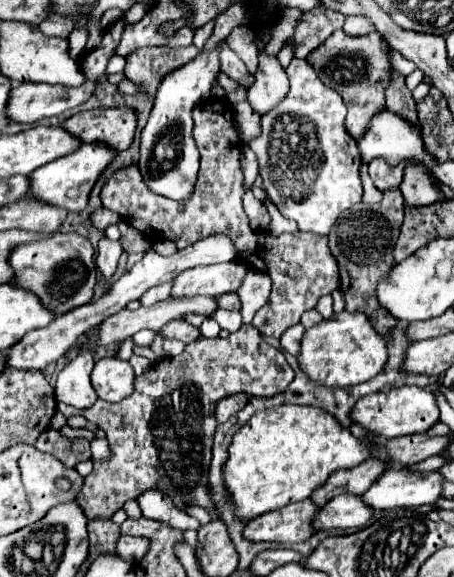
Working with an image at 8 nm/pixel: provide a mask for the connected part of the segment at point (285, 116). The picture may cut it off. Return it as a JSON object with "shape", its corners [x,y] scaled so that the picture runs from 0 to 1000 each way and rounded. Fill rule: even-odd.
{"shape":[[[643,102],[630,127],[639,140],[634,165],[626,168],[617,182],[608,182],[599,192],[573,203],[573,234],[546,244],[546,255],[568,272],[573,307],[581,310],[581,328],[595,348],[612,359],[612,366],[630,380],[652,383],[661,400],[722,407],[744,373],[758,362],[771,362],[775,355],[793,352],[797,345],[797,314],[789,300],[797,276],[789,269],[784,244],[767,234],[758,220],[762,185],[753,179],[753,168],[740,158],[727,158],[727,151],[718,151],[700,137],[700,130],[692,130],[687,116],[665,102]]]}

